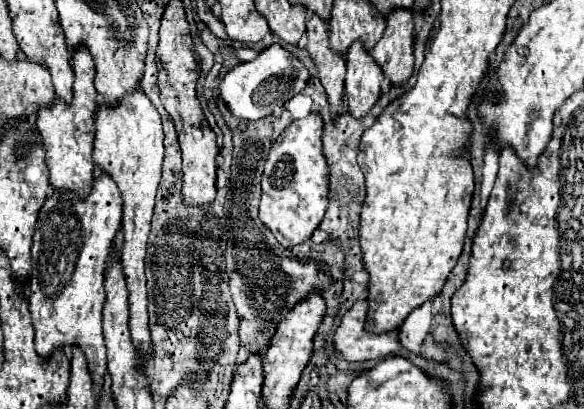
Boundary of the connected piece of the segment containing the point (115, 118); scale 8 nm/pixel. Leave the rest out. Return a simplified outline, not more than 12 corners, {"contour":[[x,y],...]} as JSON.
{"contour":[[138,88],[96,114],[94,164],[122,192],[130,336],[152,352],[144,254],[164,132]]}

